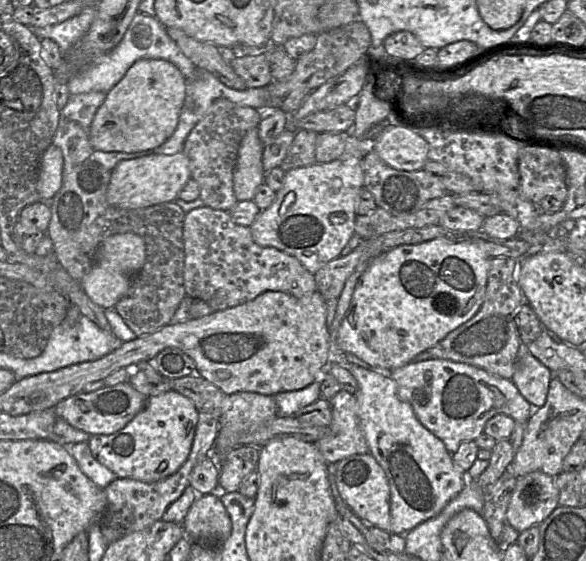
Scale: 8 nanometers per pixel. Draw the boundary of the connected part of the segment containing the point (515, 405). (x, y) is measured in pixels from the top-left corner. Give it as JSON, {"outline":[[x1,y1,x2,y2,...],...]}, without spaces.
{"outline":[[446,359,412,361,392,370,390,377,396,382,400,399,411,404,421,424,441,439,452,455,463,442,475,441,493,416,505,414,527,423,535,410,511,379,465,363]]}

